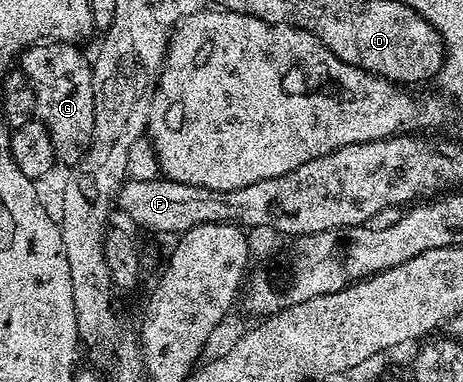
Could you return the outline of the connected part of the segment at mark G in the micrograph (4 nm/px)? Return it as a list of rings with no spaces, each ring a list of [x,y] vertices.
[[[40,41],[21,56],[21,70],[27,74],[35,94],[35,115],[49,129],[55,158],[74,165],[90,149],[93,137],[93,81],[89,59],[74,43]]]

